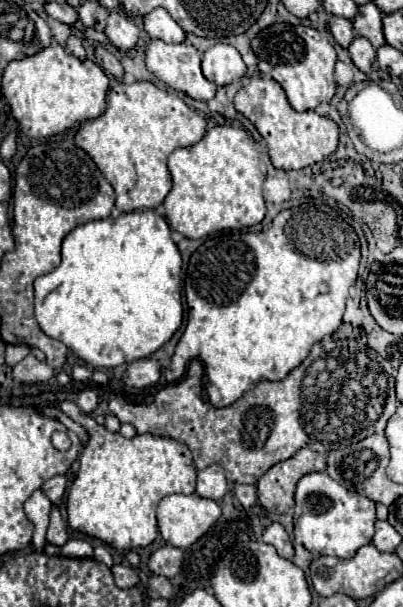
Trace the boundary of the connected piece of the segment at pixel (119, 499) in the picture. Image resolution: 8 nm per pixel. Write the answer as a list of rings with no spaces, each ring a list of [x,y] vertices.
[[[79,413],[77,423],[89,431],[89,443],[79,457],[79,475],[67,495],[69,527],[101,539],[113,549],[147,547],[157,537],[157,503],[173,493],[195,493],[195,467],[191,451],[169,437],[137,435],[125,439],[97,425],[91,415]]]

